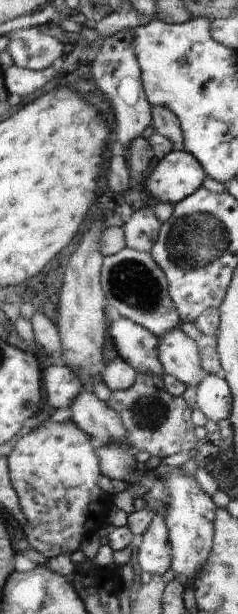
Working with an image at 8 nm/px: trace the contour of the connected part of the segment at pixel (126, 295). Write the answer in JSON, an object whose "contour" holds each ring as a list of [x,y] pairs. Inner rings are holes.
{"contour":[[[126,247],[119,253],[105,256],[102,288],[110,307],[116,309],[122,317],[148,329],[156,337],[164,337],[173,331],[174,327],[181,327],[180,313],[169,295],[168,277],[162,272],[160,265],[153,260],[151,253]]]}

